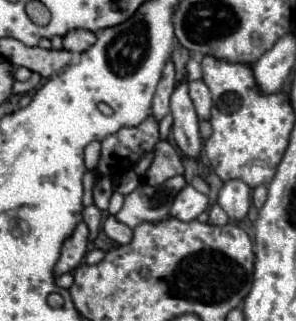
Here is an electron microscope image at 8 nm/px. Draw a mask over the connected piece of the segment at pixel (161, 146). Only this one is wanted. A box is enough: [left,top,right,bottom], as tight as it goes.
[145,141,183,185]

